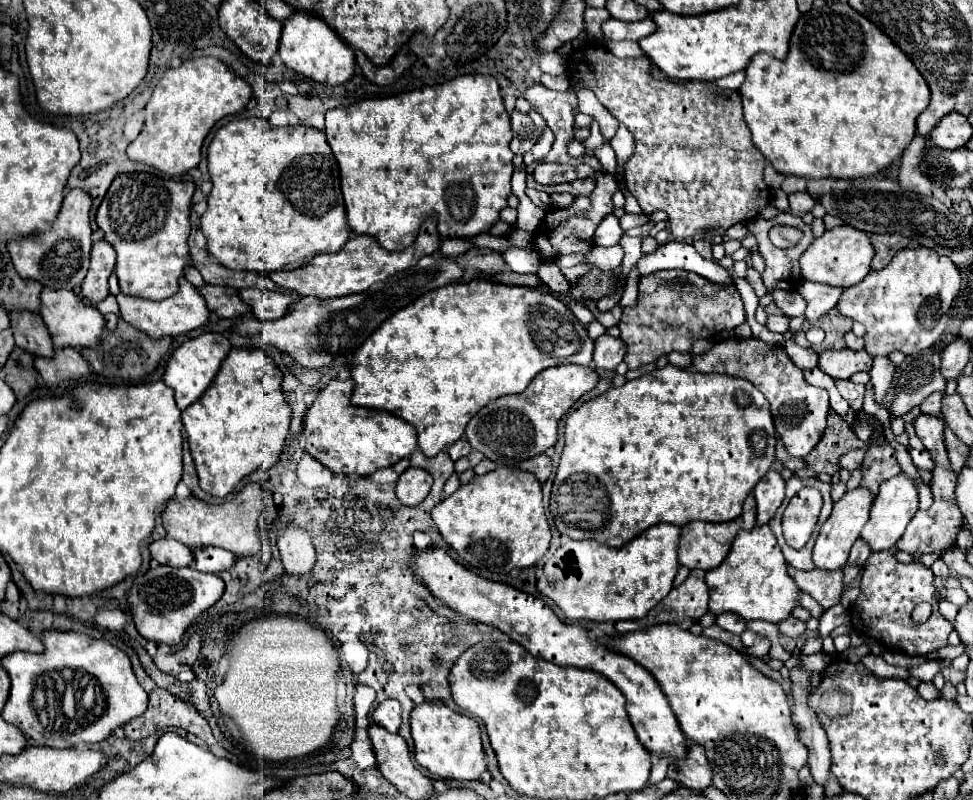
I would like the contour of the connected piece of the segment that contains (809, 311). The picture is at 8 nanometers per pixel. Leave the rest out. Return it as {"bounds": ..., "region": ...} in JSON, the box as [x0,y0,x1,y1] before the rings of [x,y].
{"bounds":[798,281,842,323],"region":[[[802,281],[798,293],[806,299],[806,319],[814,323],[818,317],[826,315],[830,309],[836,307],[842,289],[822,285],[822,283],[812,283],[812,281]]]}

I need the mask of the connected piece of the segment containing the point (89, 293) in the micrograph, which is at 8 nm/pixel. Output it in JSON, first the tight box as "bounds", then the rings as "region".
{"bounds":[82,241,116,305],"region":[[[96,241],[92,245],[92,259],[88,275],[82,283],[82,297],[92,305],[98,305],[108,297],[108,277],[116,265],[116,251],[108,241]]]}

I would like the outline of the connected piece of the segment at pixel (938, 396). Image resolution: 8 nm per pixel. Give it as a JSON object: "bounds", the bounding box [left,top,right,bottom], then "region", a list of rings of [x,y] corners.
{"bounds":[920,391,944,417],"region":[[[938,391],[938,393],[932,393],[928,399],[924,399],[924,403],[920,405],[922,413],[926,415],[934,415],[934,417],[942,417],[940,415],[940,409],[942,409],[942,399],[944,399],[944,391]]]}

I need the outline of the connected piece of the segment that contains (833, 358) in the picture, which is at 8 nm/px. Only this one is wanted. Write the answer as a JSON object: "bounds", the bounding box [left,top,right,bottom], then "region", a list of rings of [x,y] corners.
{"bounds":[818,349,872,379],"region":[[[840,349],[840,351],[822,351],[818,355],[818,367],[834,379],[850,379],[858,371],[870,371],[872,357],[862,351]]]}

